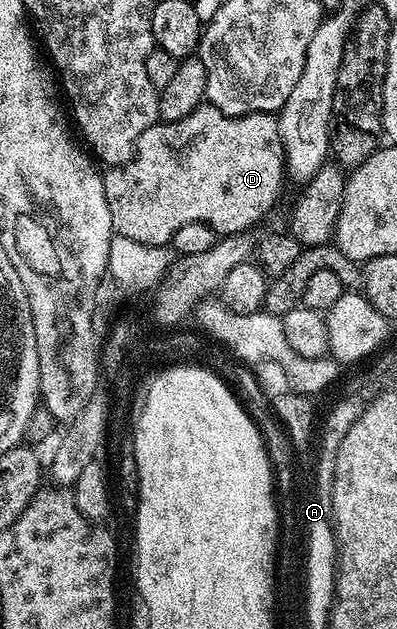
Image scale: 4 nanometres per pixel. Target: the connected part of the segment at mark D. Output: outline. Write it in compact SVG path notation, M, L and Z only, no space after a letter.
M204 101L200 107L193 109L189 117L181 117L181 121L165 123L157 121L135 142L135 158L119 167L110 168L103 175L103 188L105 189L105 201L109 201L109 217L111 218L112 232L121 237L129 237L129 241L144 243L150 247L161 247L170 244L173 233L181 229L181 225L189 225L189 221L201 221L209 224L216 236L232 235L238 231L251 231L254 223L259 223L275 207L279 194L285 184L285 160L283 157L283 142L279 136L279 121L274 114L258 111L252 115L226 115L221 113L212 103Z

